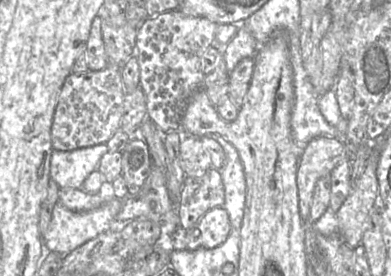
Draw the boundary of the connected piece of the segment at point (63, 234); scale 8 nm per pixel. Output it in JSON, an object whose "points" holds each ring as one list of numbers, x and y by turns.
{"points":[[113,198,96,209,74,212,58,201,53,207,48,229,42,235,45,248,66,256,85,242,115,227,121,207,122,200]]}

